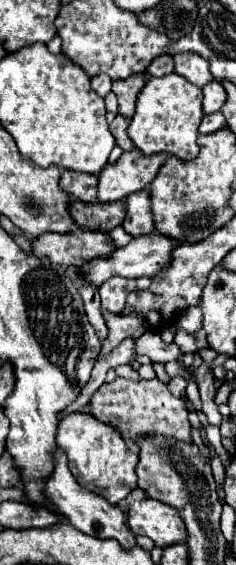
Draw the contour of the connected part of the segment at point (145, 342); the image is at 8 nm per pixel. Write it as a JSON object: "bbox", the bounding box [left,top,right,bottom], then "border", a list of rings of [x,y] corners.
{"bbox":[136,331,184,363],"border":[[[146,331],[138,343],[136,343],[136,353],[138,355],[146,355],[150,357],[152,361],[158,361],[158,363],[166,363],[166,361],[176,361],[180,359],[184,353],[182,349],[176,345],[176,343],[164,343],[162,337],[158,333],[152,333],[152,331]]]}

